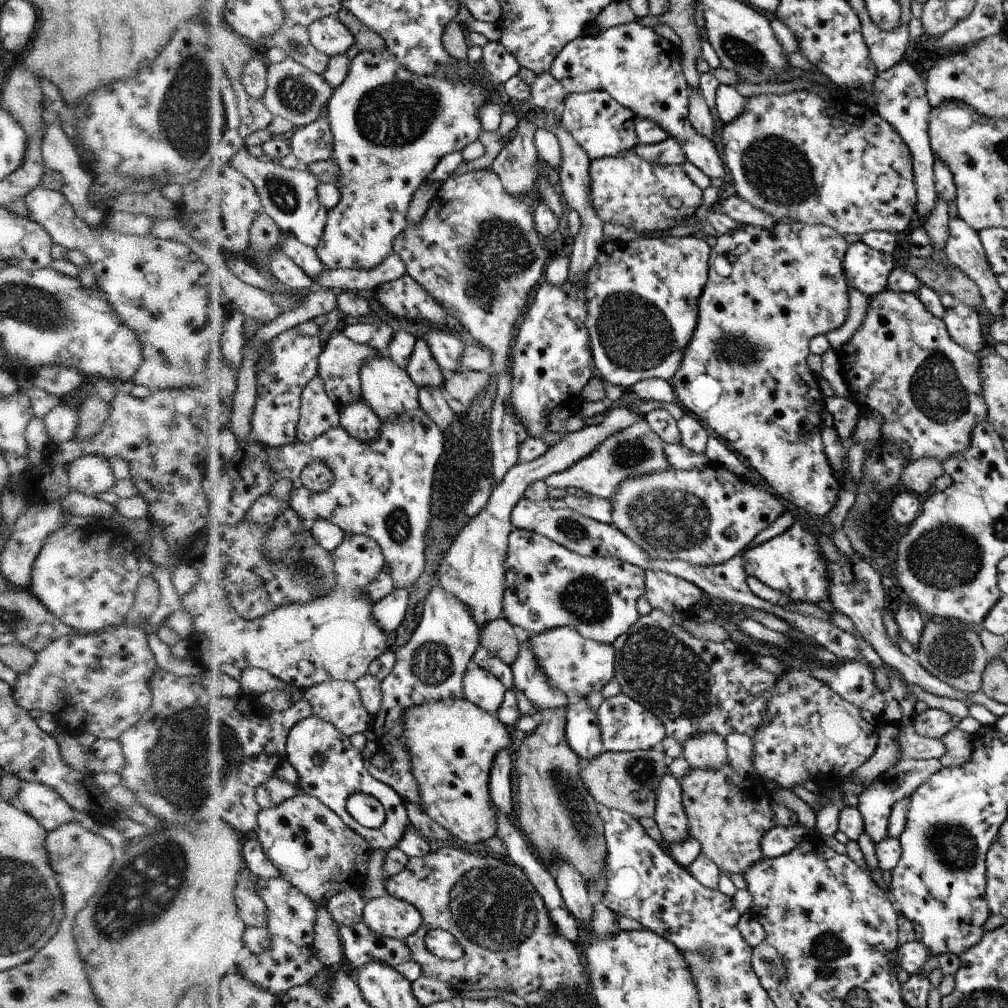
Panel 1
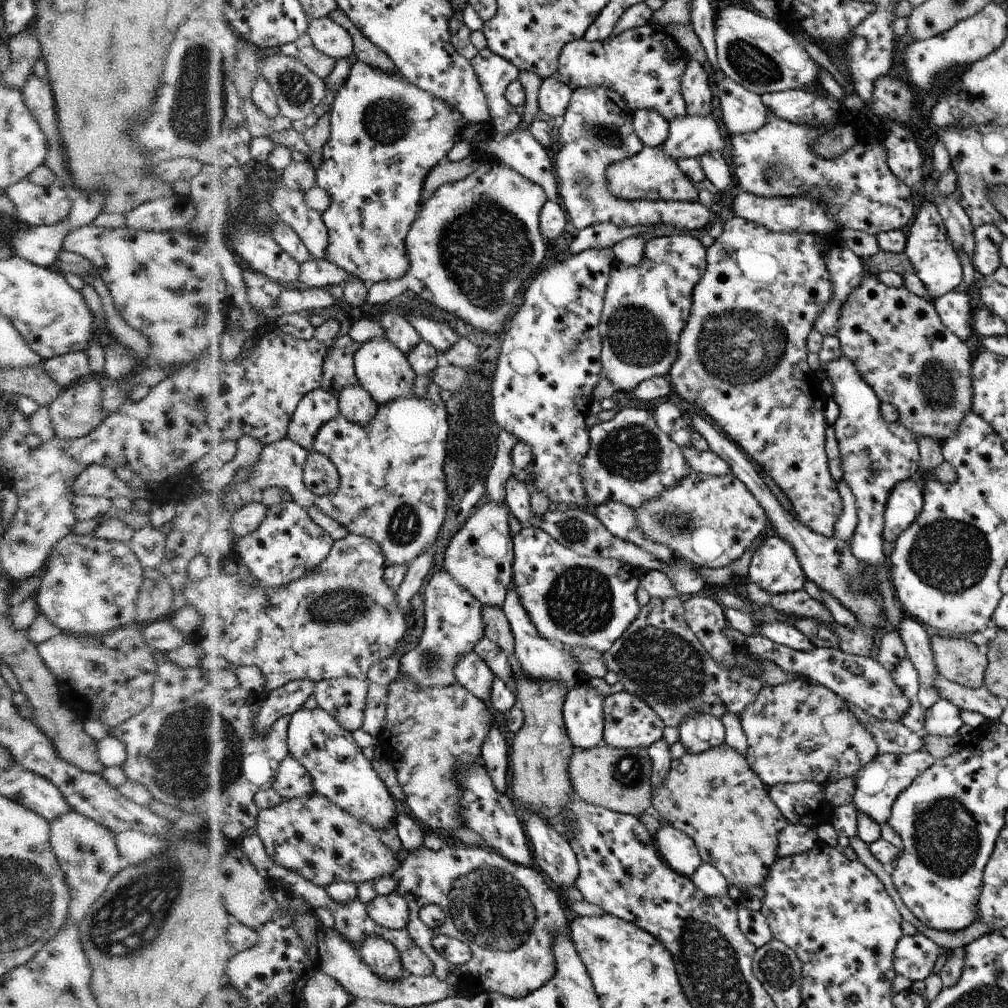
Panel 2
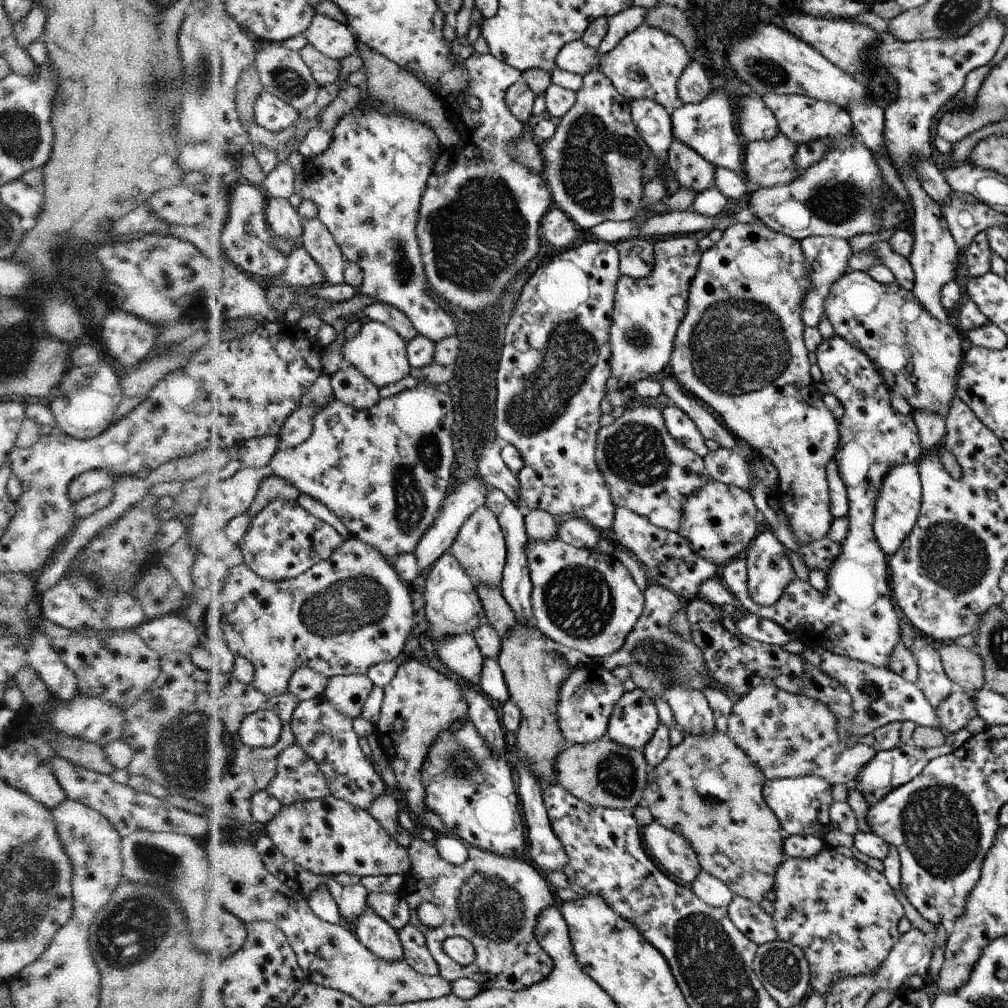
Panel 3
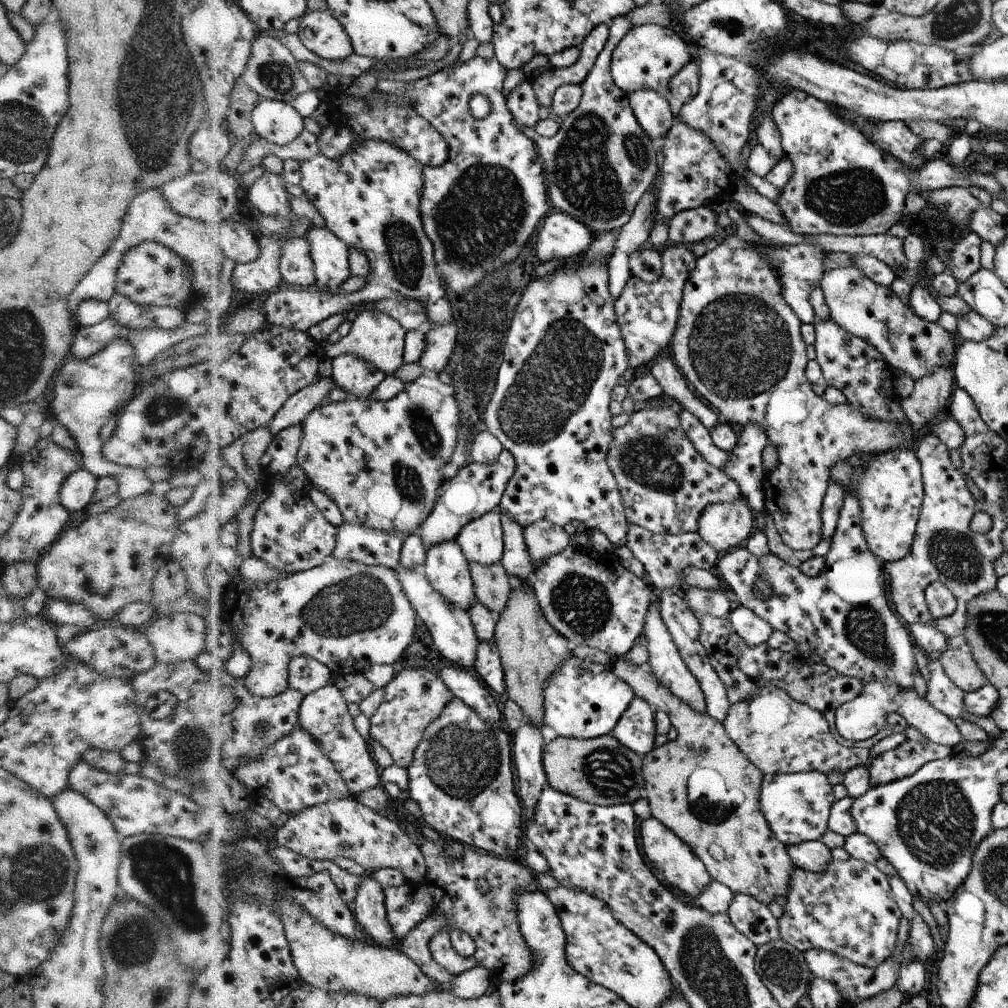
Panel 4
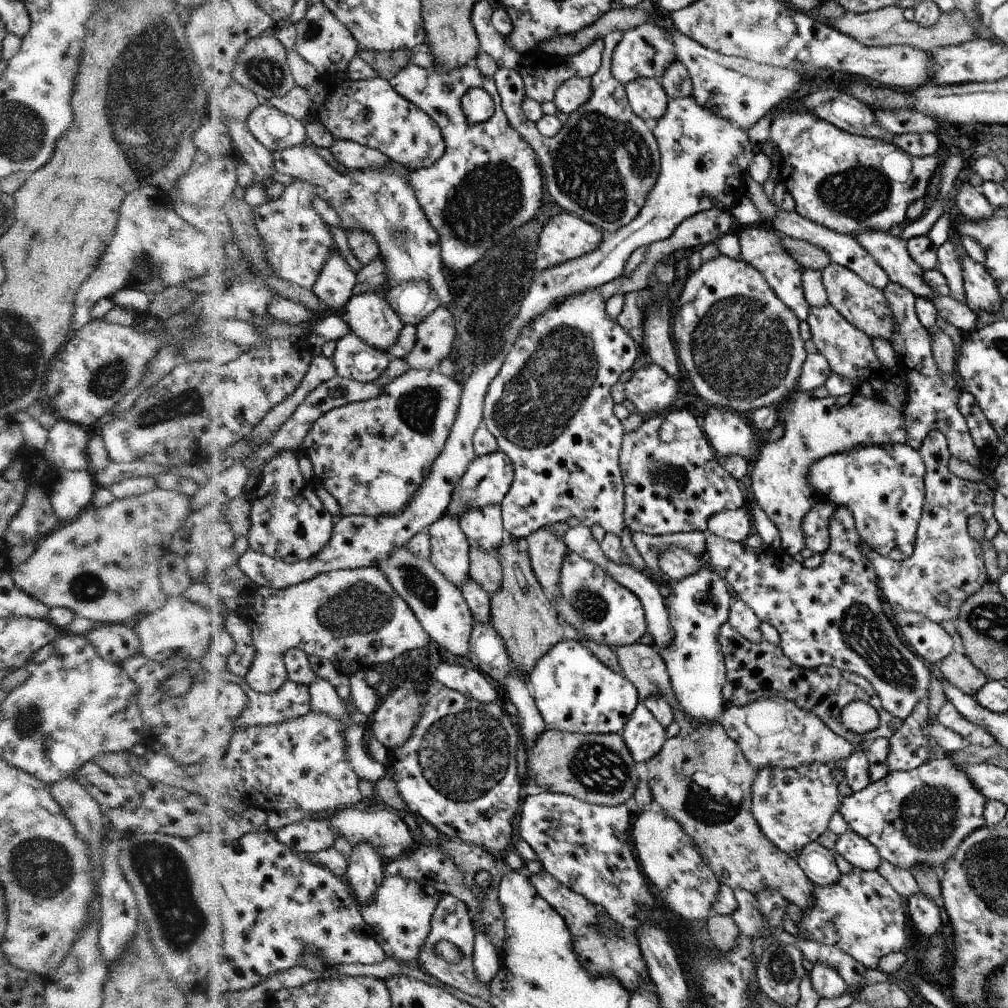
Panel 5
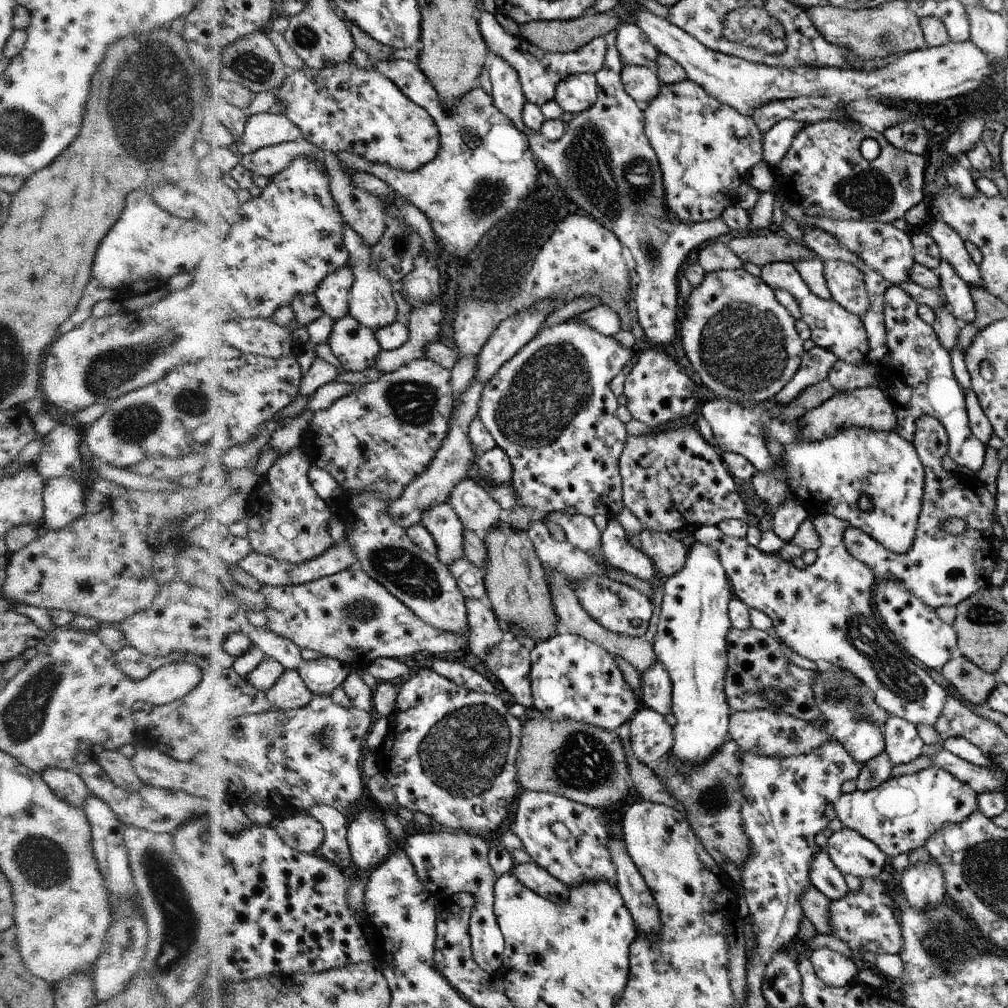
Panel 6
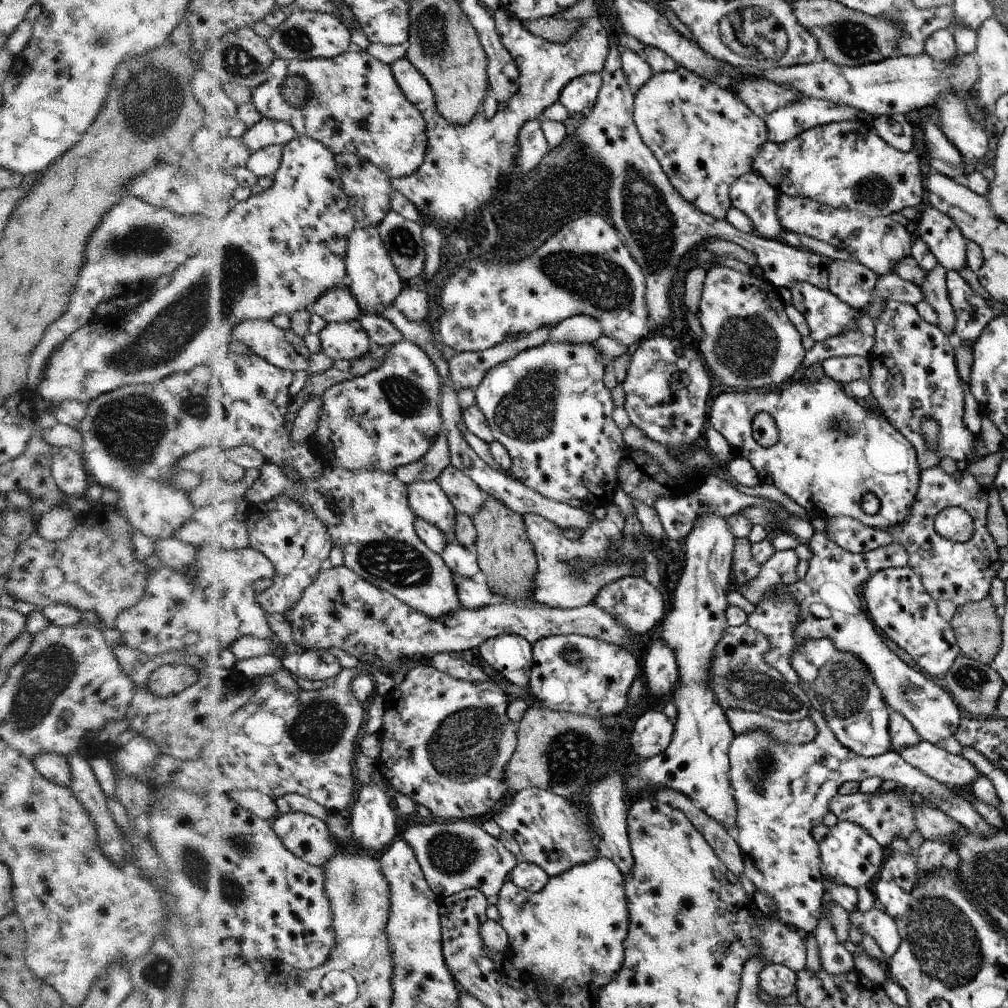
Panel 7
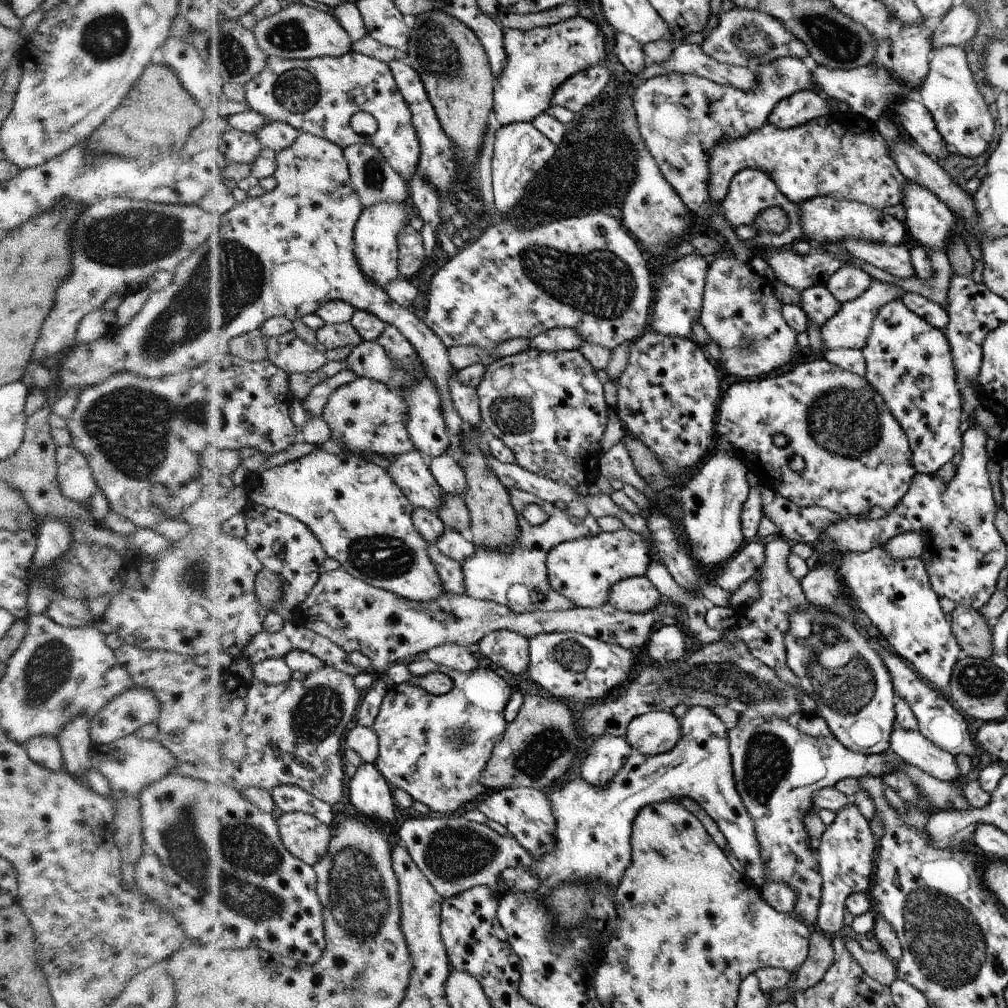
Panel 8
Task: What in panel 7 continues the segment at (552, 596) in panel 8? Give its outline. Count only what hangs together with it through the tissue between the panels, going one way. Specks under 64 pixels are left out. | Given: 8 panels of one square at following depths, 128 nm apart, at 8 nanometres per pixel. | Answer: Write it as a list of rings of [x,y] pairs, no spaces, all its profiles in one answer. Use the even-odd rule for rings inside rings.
[[[613,502],[606,507],[608,513],[605,518],[597,520],[594,516],[593,522],[579,539],[566,538],[564,529],[542,515],[528,513],[523,516],[537,557],[538,572],[533,590],[534,604],[548,604],[555,609],[575,609],[592,603],[593,598],[605,584],[627,576],[644,577],[644,558],[633,563],[622,557],[613,558],[611,543],[621,538],[625,518]],[[577,561],[580,565],[587,565],[589,569],[580,571],[579,574],[575,573],[572,568]]]

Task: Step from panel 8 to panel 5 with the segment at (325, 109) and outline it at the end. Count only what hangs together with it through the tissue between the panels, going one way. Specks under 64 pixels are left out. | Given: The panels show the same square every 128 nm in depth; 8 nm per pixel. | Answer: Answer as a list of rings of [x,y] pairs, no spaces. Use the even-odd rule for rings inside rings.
[[[348,73],[337,77],[323,77],[314,86],[306,87],[313,96],[311,114],[332,133],[335,139],[355,140],[378,149],[391,159],[408,165],[414,171],[433,167],[447,153],[447,140],[439,122],[430,114],[402,96],[388,79],[376,77],[368,80],[352,80]]]

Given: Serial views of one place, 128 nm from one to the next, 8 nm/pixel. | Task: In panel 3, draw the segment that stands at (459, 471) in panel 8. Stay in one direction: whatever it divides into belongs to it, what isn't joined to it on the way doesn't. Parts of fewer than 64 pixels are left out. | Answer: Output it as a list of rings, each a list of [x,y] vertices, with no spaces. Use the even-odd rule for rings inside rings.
[[[488,507],[478,508],[474,514],[466,518],[458,532],[458,540],[450,552],[457,556],[462,567],[469,572],[476,588],[480,584],[486,584],[490,588],[501,584],[508,561],[508,544],[500,520],[494,517]]]

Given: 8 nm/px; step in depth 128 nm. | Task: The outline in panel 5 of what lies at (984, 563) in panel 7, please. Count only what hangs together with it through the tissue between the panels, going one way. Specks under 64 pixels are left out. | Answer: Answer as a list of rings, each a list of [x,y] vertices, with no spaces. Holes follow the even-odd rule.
[[[932,430],[922,440],[921,457],[926,466],[924,512],[921,513],[920,524],[916,534],[916,548],[912,556],[901,561],[883,557],[862,543],[870,562],[876,567],[878,578],[881,579],[883,596],[896,613],[914,611],[934,622],[956,620],[961,606],[974,593],[988,584],[986,566],[982,560],[982,548],[976,540],[970,538],[966,530],[966,520],[973,514],[983,514],[988,522],[986,538],[991,540],[1001,531],[1001,525],[993,513],[995,491],[983,481],[968,481],[955,476],[948,469],[951,454],[947,438],[938,430]],[[940,592],[950,594],[949,606],[936,603],[936,596]]]

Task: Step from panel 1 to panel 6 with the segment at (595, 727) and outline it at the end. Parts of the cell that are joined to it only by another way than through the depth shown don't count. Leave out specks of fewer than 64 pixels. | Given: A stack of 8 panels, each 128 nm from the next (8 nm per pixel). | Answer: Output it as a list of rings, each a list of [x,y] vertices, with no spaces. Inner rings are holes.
[[[560,631],[555,637],[539,642],[531,648],[531,693],[534,711],[551,721],[576,721],[586,723],[604,730],[616,730],[624,722],[632,720],[632,714],[638,706],[638,690],[632,692],[616,662],[605,647],[590,642],[584,637]]]

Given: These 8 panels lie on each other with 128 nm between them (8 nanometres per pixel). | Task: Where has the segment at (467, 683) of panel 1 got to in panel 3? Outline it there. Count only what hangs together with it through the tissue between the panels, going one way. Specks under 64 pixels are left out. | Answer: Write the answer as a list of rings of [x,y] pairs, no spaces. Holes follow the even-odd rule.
[[[458,634],[458,636],[444,636],[440,638],[437,652],[447,671],[457,679],[470,685],[480,685],[480,672],[484,656],[473,634]]]

